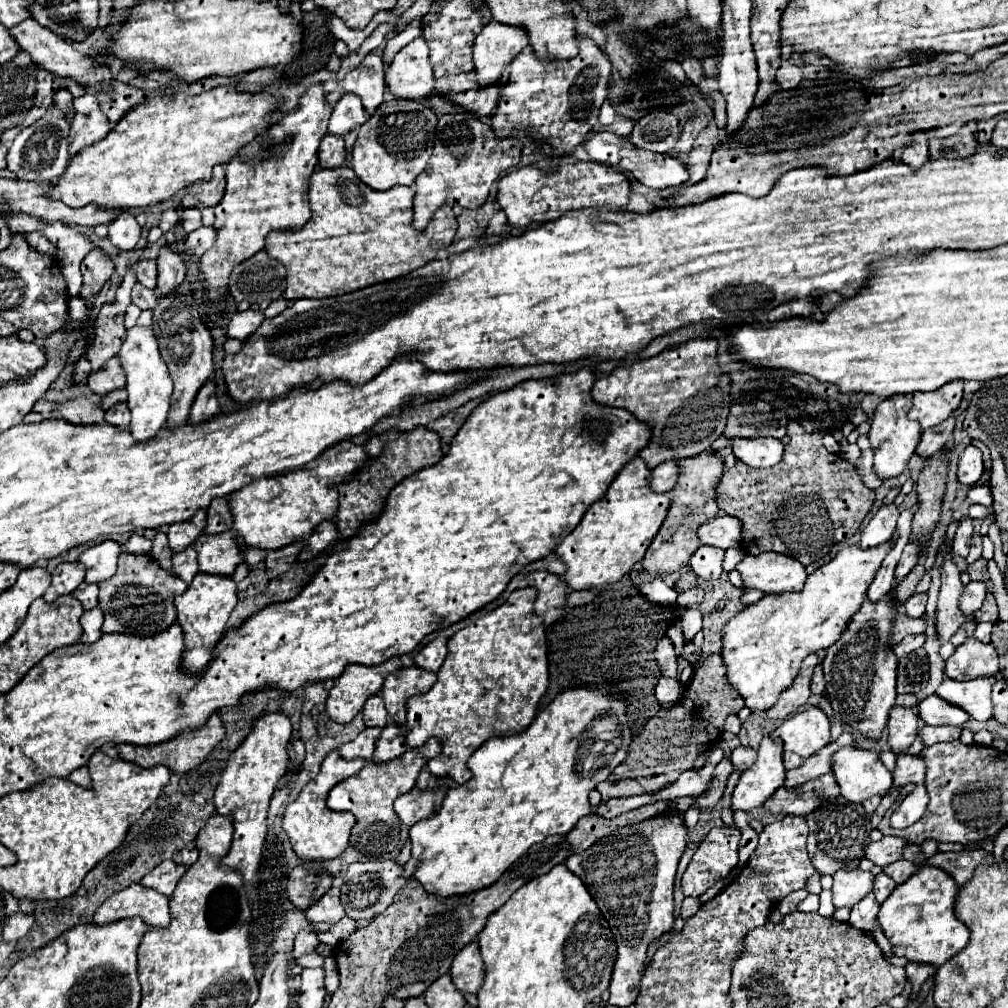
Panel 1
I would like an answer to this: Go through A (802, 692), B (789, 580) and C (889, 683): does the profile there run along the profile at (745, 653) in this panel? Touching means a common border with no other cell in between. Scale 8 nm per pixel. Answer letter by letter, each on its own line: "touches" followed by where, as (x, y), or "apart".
A: touches (793, 679)
B: touches (790, 592)
C: touches (846, 624)

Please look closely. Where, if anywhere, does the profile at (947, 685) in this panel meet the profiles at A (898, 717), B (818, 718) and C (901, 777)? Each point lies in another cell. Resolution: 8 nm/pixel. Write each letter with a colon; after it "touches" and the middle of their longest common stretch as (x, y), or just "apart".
A: apart
B: apart
C: apart

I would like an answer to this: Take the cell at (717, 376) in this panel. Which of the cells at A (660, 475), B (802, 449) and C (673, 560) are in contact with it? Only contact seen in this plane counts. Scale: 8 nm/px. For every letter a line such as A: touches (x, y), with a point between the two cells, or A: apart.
A: touches (663, 462)
B: apart
C: touches (692, 455)

